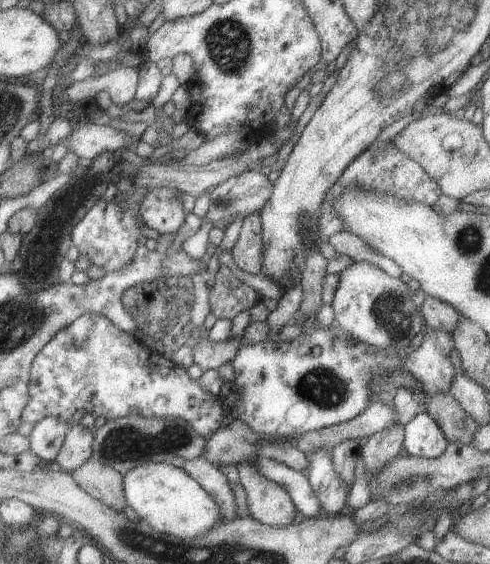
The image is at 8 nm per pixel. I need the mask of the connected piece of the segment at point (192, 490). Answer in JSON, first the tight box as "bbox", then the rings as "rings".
{"bbox":[122,462,221,539],"rings":[[[149,462],[124,473],[122,490],[126,505],[135,511],[138,519],[145,520],[155,531],[163,535],[181,539],[194,538],[221,521],[214,499],[209,497],[209,494],[195,481],[195,478],[192,478],[183,468],[175,467],[168,462]]]}

